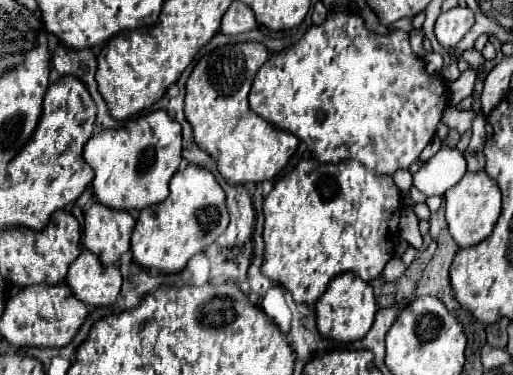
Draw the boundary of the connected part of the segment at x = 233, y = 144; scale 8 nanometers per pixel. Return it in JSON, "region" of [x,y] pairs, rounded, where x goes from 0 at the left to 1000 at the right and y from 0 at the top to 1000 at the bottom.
{"region":[[[505,112],[442,117],[442,123],[431,123],[431,128],[415,133],[415,139],[400,144],[384,165],[384,176],[376,181],[376,192],[372,192],[368,213],[365,213],[361,315],[376,336],[384,389],[423,427],[423,453],[439,475],[439,485],[446,485],[446,491],[485,491],[485,485],[509,491],[517,480],[536,475],[556,448],[556,437],[563,432],[563,421],[571,416],[571,405],[583,389],[579,363],[536,341],[532,331],[524,331],[520,320],[513,320],[509,309],[501,309],[485,288],[481,256],[485,256],[493,208],[497,208],[501,187],[513,176],[513,165],[520,155],[524,155],[524,139]]]}

